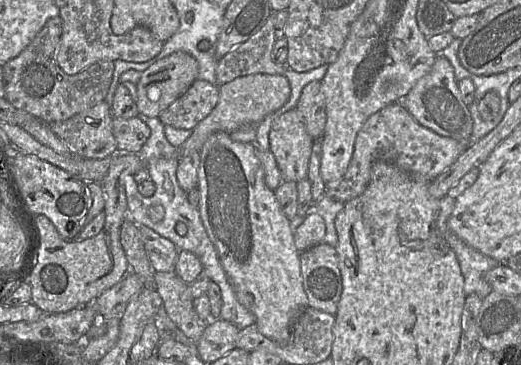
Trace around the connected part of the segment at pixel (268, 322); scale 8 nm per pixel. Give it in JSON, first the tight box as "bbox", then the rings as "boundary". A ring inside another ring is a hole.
{"bbox":[198,133,308,344],"boundary":[[[229,133],[211,134],[199,152],[198,211],[238,302],[255,316],[258,331],[278,344],[286,344],[297,316],[308,307],[303,288],[300,252],[295,246],[292,223],[281,211],[275,192],[265,183],[263,165],[250,142],[233,141]]]}

